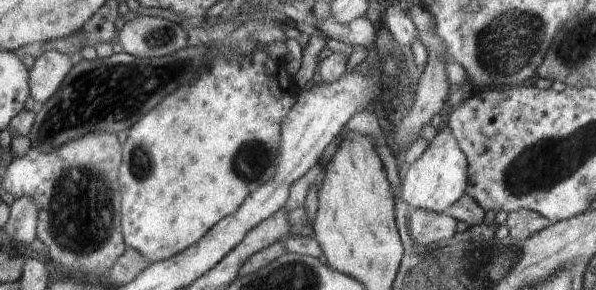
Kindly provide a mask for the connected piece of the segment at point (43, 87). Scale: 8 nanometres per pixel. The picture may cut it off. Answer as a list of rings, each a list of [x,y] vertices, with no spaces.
[[[53,49],[35,59],[30,78],[32,95],[36,102],[43,105],[55,95],[72,66],[69,55]]]

